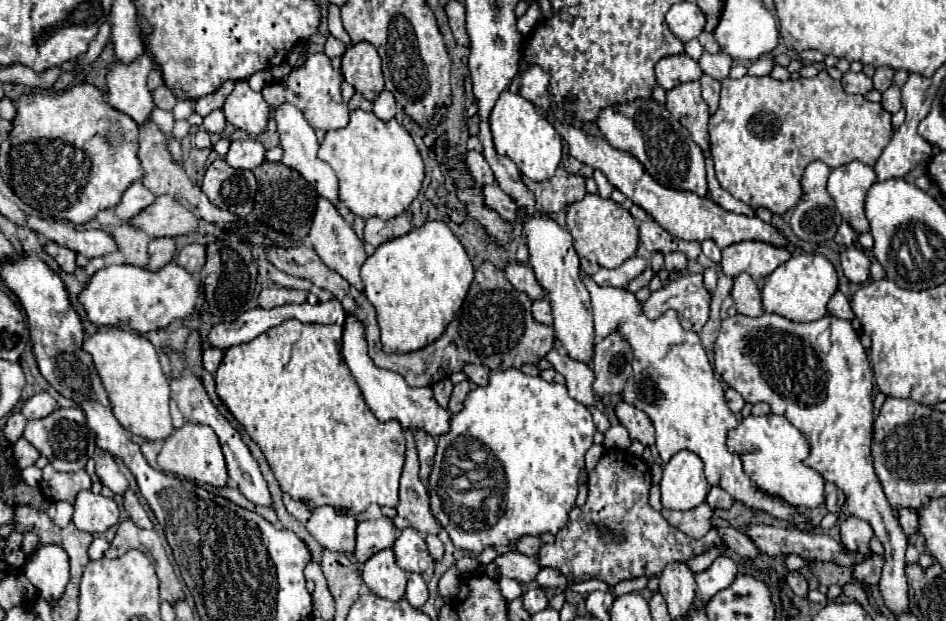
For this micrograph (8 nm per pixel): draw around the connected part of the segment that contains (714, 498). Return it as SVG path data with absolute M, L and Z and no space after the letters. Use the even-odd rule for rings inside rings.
M712 487L708 497L706 497L706 503L712 507L712 509L730 509L734 499L724 491L724 489L718 489L718 487Z

